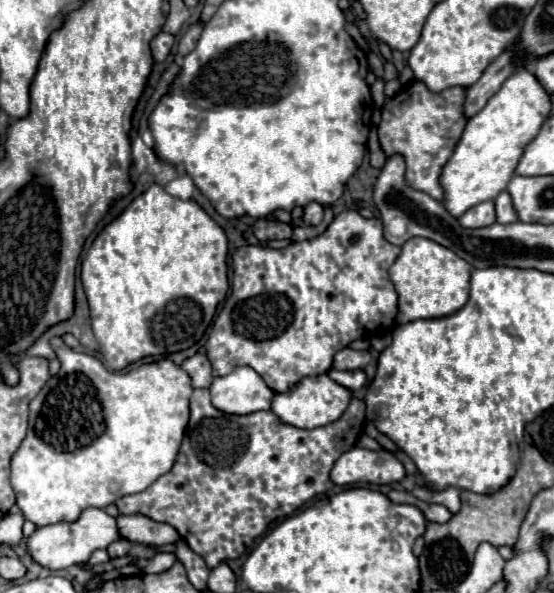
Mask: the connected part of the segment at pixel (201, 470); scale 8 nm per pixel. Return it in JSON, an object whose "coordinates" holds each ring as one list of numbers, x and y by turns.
{"coordinates":[[194,389,190,397,188,431,174,467,166,475,158,477,148,489,120,497,116,507,124,515,140,513,150,515,154,521,170,523,188,543,188,547,204,559,208,569,212,569,222,561,238,559,242,553,246,553,252,541,260,537,274,519,288,517,314,497,330,491,334,485,328,473,336,459,356,445,364,429,364,417,364,401,352,399,340,419,308,431,280,423,272,411,258,411,250,415,222,413,210,403,208,389]]}

